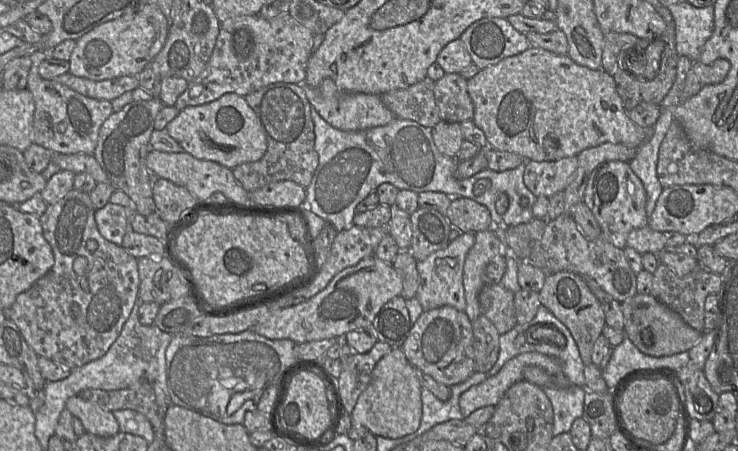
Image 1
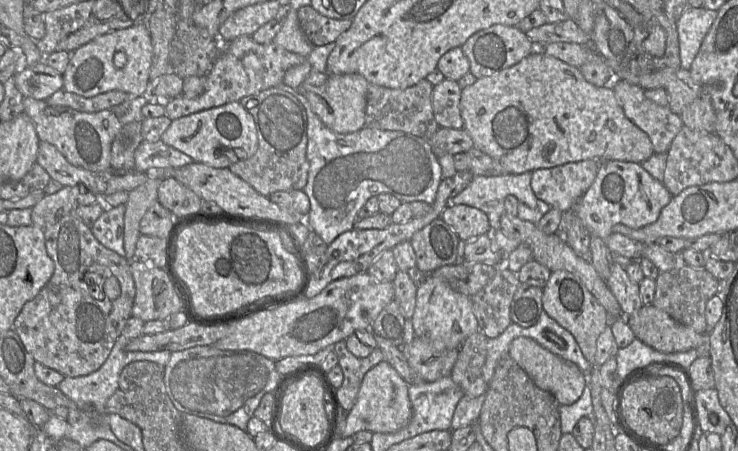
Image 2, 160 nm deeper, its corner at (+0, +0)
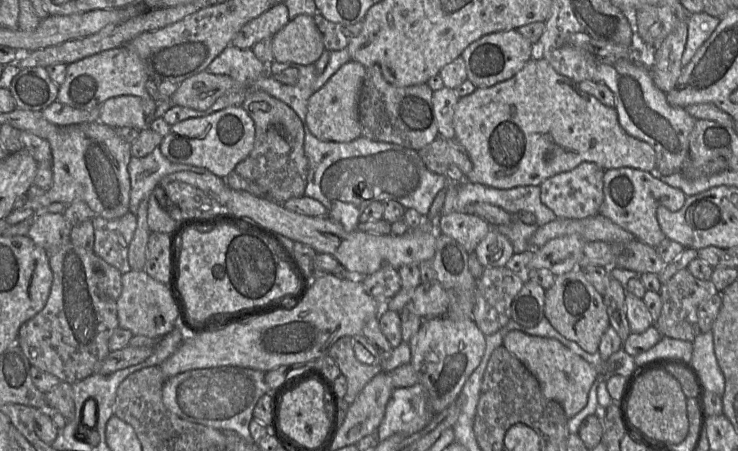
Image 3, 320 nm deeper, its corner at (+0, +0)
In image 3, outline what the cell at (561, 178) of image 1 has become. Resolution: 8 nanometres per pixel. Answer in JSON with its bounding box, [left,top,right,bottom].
[540,162,605,219]

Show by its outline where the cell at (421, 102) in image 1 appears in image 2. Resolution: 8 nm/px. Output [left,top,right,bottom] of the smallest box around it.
[365,78,439,140]

